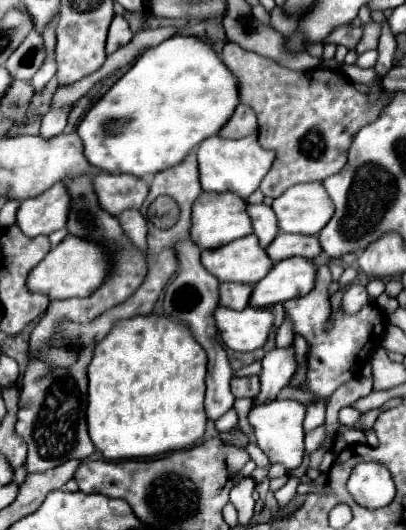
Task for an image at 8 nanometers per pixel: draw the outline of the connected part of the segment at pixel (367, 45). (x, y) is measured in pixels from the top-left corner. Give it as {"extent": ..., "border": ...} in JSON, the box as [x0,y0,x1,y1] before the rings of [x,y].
{"extent":[356,22,380,54],"border":[[[376,22],[366,24],[366,26],[364,26],[364,36],[362,36],[356,52],[362,54],[362,52],[366,52],[366,50],[374,50],[374,48],[378,46],[378,38],[380,38],[380,26],[378,26]]]}

